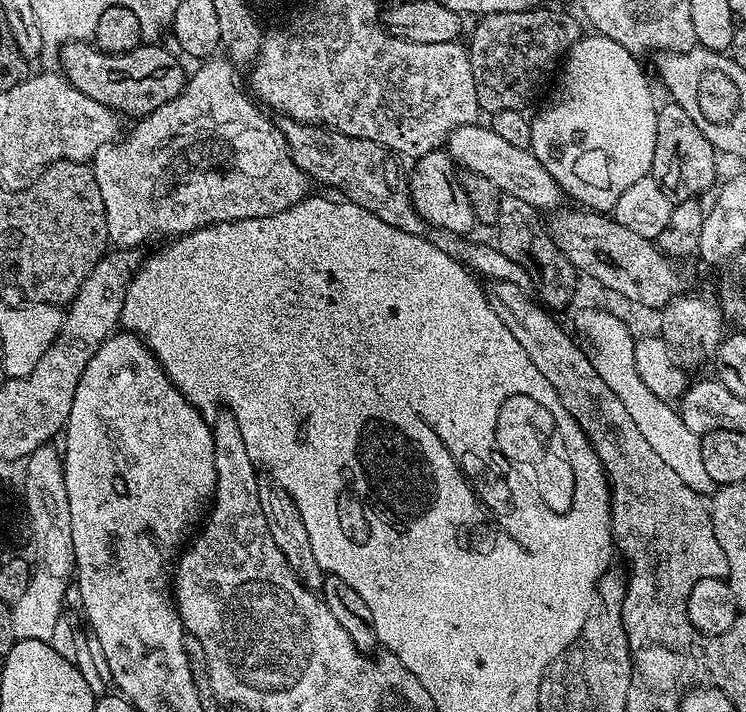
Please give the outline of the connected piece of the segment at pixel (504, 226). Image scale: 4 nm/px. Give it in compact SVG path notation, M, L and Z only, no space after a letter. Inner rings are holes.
M507 194L501 195L498 220L494 227L494 244L502 254L506 254L506 258L510 258L510 262L518 262L518 266L526 270L531 287L536 287L535 295L539 303L548 310L557 310L566 307L575 298L578 273L548 232L545 217L540 216L543 215L530 202L522 202L522 198Z

